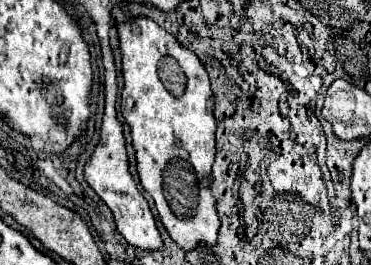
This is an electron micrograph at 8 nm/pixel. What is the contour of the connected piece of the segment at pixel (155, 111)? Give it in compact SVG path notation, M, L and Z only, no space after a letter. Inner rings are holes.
M146 17L118 25L118 33L124 73L122 115L132 129L140 183L154 199L162 225L180 249L216 245L220 219L210 189L216 119L208 73L194 53Z

